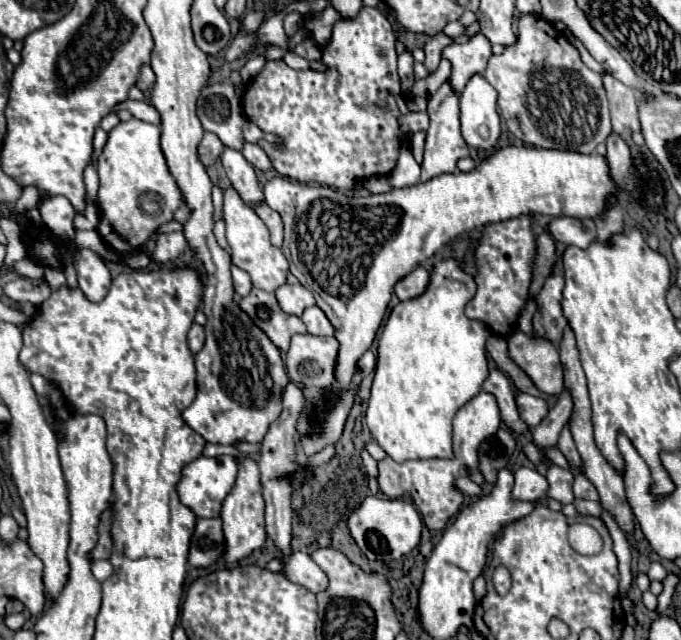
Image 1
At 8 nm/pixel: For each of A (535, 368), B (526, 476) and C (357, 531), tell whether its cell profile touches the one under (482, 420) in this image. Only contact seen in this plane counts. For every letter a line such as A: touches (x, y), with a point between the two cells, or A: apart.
A: apart
B: apart
C: touches (414, 508)

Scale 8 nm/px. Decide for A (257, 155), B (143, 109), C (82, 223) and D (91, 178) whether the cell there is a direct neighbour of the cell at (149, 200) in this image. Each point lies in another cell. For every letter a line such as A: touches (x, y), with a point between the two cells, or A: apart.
A: apart
B: touches (146, 120)
C: touches (98, 214)
D: touches (98, 179)

